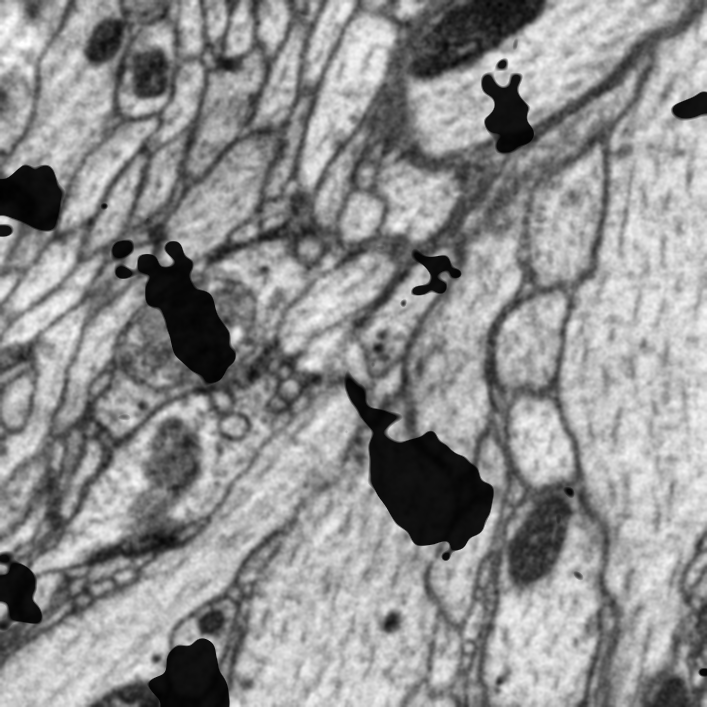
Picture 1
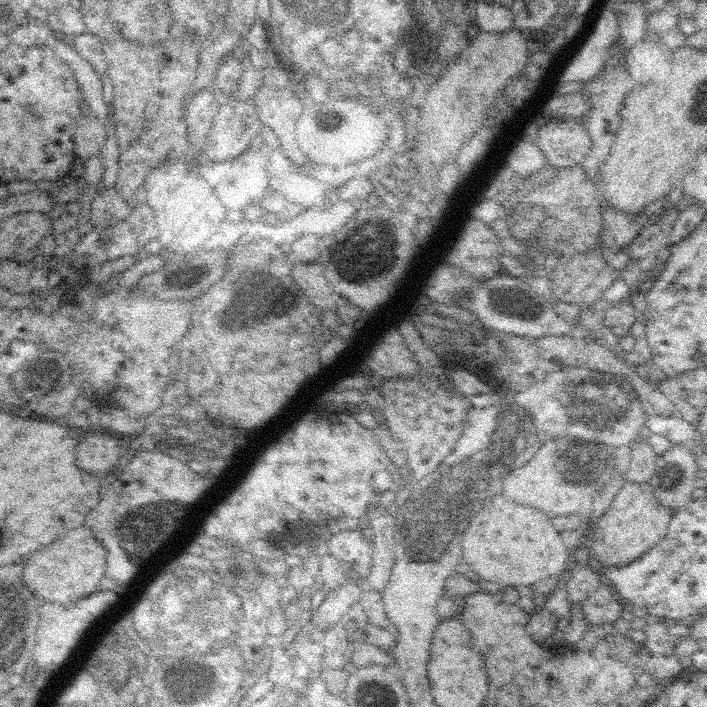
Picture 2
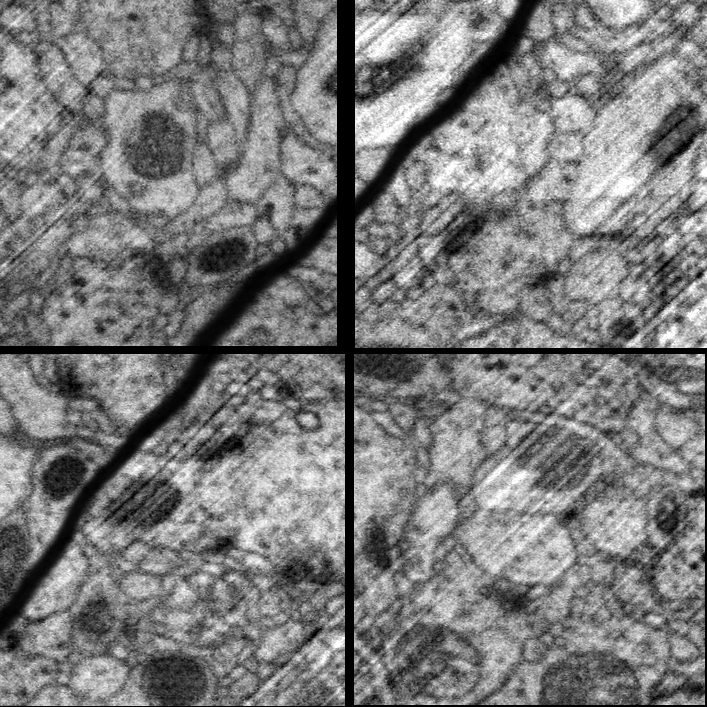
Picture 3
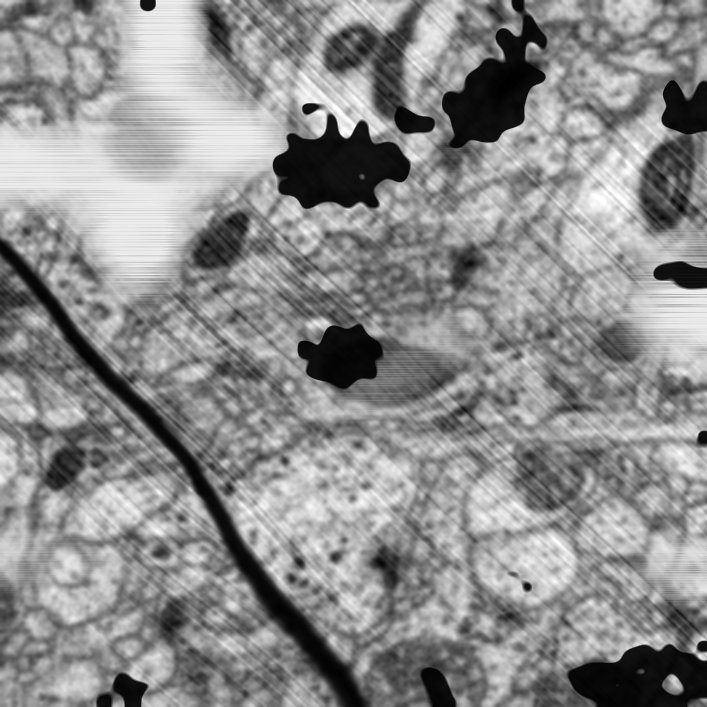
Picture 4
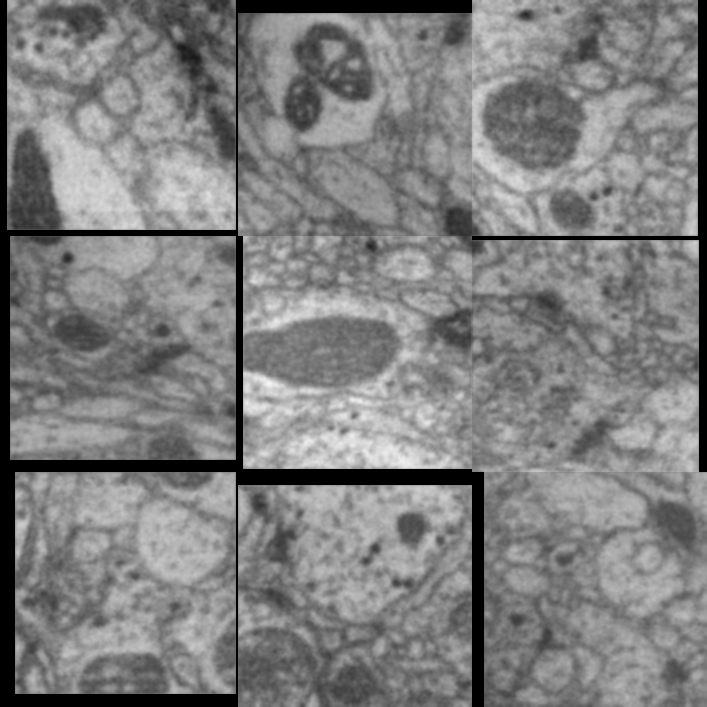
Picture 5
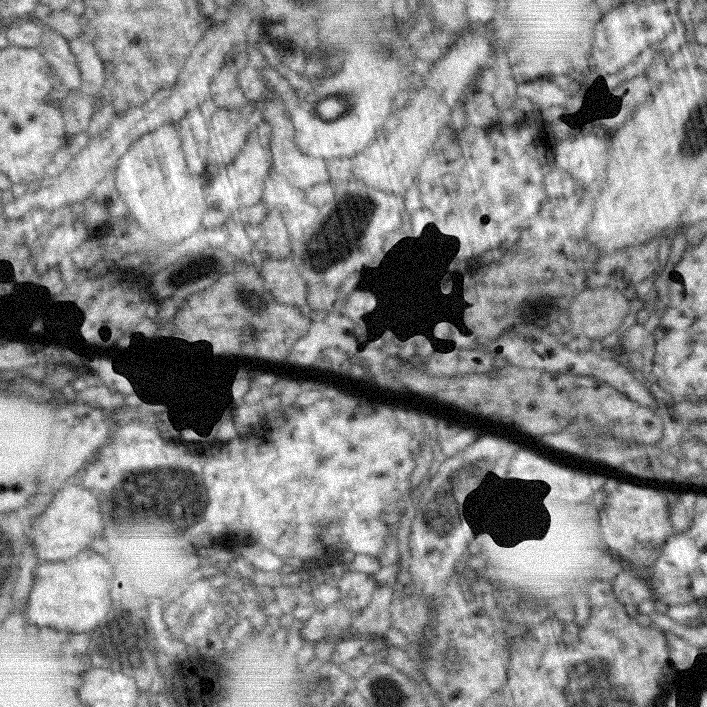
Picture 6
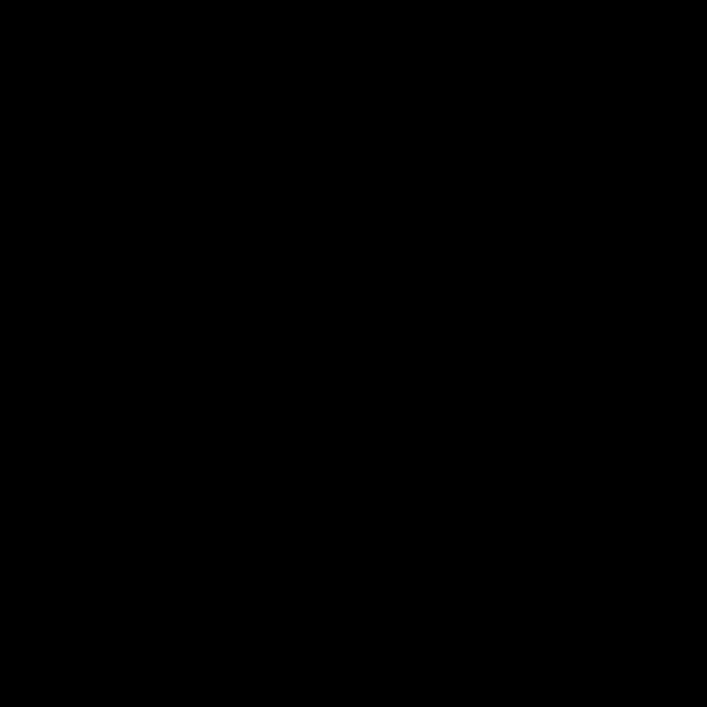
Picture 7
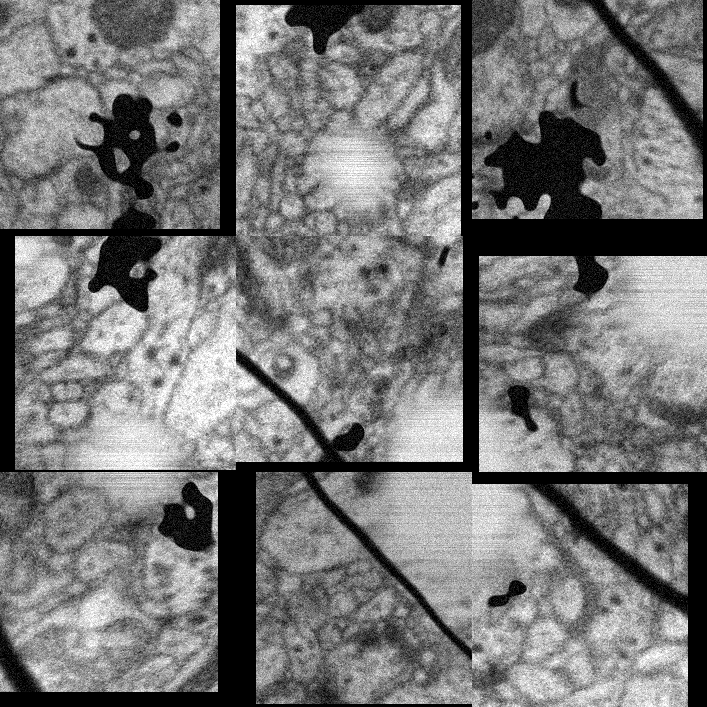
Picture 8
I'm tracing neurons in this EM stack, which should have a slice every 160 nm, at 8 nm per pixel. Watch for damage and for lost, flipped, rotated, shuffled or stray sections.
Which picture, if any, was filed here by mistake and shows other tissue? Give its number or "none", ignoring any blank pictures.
1

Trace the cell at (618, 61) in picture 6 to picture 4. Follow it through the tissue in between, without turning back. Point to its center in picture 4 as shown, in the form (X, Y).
(629, 11)

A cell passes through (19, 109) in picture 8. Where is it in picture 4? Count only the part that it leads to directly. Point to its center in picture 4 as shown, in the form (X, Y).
(71, 607)

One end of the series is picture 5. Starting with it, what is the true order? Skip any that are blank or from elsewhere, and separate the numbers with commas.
5, 4, 3, 6, 2, 8

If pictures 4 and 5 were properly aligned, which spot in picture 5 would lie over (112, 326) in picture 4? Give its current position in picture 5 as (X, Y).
(566, 318)

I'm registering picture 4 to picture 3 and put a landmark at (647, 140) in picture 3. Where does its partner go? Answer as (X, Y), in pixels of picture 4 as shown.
(653, 158)

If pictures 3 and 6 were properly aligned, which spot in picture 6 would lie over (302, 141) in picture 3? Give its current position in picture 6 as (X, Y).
(302, 150)

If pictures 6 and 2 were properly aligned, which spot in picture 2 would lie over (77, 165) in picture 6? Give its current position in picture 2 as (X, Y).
(87, 159)

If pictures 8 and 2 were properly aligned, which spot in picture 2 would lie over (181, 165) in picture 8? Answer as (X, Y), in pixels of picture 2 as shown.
(173, 644)

